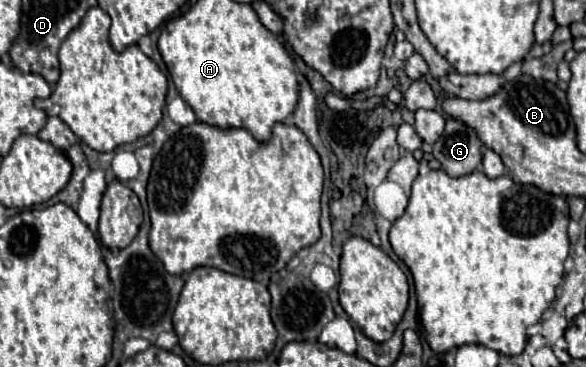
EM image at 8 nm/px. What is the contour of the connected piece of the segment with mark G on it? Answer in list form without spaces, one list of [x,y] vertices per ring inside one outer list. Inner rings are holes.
[[[446,120],[444,134],[434,142],[432,156],[452,178],[472,174],[482,162],[482,142],[474,128],[460,120]]]

